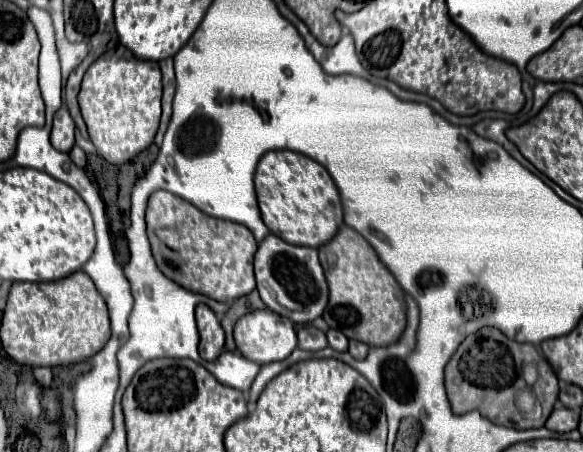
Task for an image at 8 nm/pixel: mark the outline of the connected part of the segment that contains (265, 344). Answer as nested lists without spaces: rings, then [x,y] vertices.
[[[269,308],[263,310],[253,310],[247,312],[245,316],[241,316],[235,322],[233,328],[233,338],[235,338],[235,346],[237,350],[249,358],[251,362],[257,364],[267,364],[267,362],[275,362],[275,360],[283,360],[287,358],[295,346],[297,346],[297,334],[295,334],[295,326],[289,318],[279,316],[277,312],[271,312]]]

